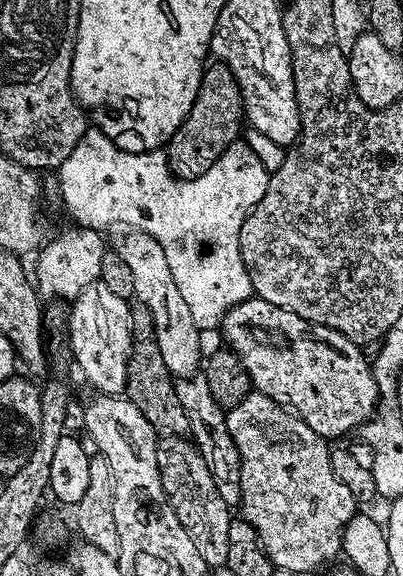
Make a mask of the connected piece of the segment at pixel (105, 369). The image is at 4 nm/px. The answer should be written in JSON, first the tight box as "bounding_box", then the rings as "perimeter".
{"bounding_box":[66,283,131,395],"perimeter":[[[98,283],[85,287],[79,296],[74,298],[69,309],[66,334],[69,336],[69,349],[75,356],[81,372],[87,376],[89,384],[103,395],[119,395],[127,388],[127,364],[131,358],[131,305],[125,299],[117,299],[109,287]]]}

